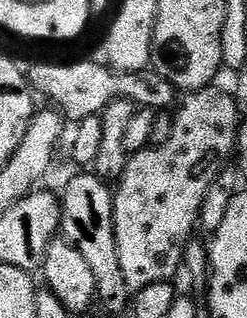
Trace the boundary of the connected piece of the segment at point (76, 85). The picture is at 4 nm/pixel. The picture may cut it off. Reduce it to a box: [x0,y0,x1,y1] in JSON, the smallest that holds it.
[36,60,178,122]

